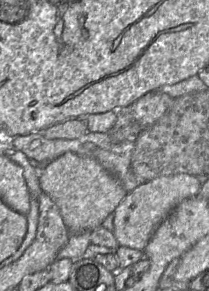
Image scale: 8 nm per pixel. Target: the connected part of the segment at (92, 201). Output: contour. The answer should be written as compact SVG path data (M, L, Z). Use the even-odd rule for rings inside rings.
M72 152L49 162L39 180L43 192L58 206L71 234L92 231L102 225L127 193L119 180L96 159Z

